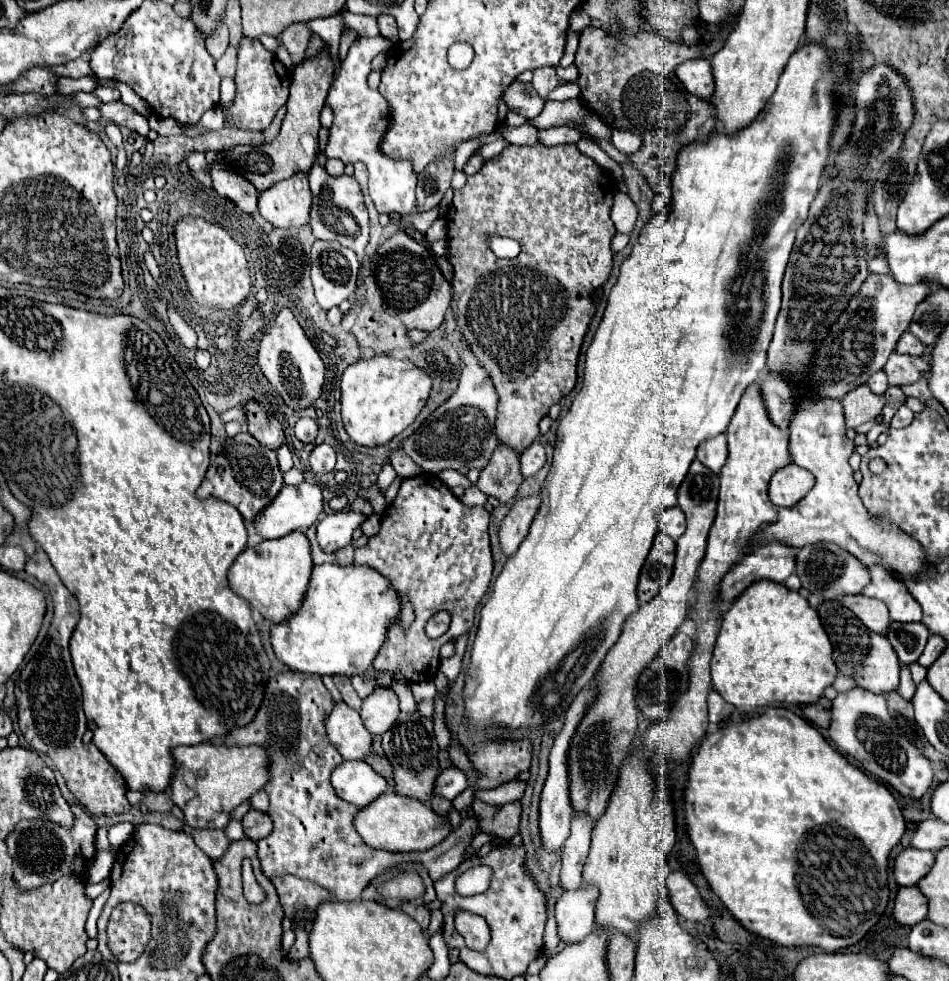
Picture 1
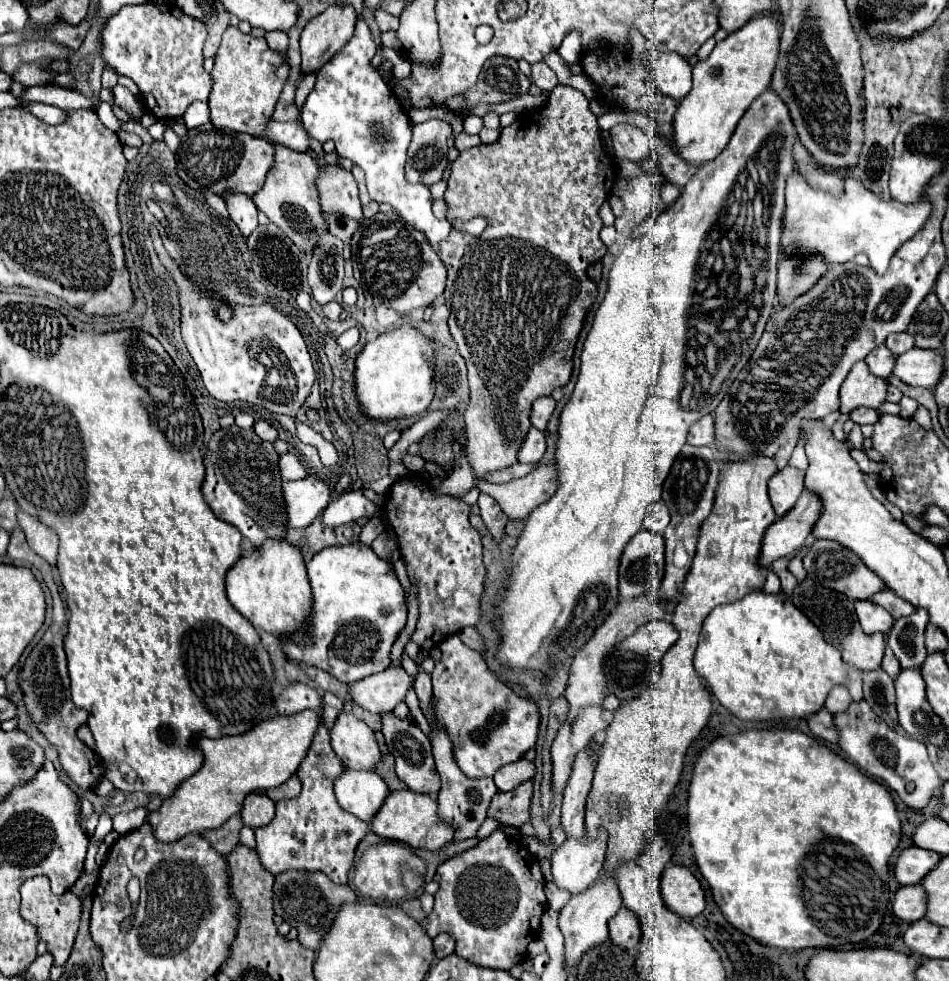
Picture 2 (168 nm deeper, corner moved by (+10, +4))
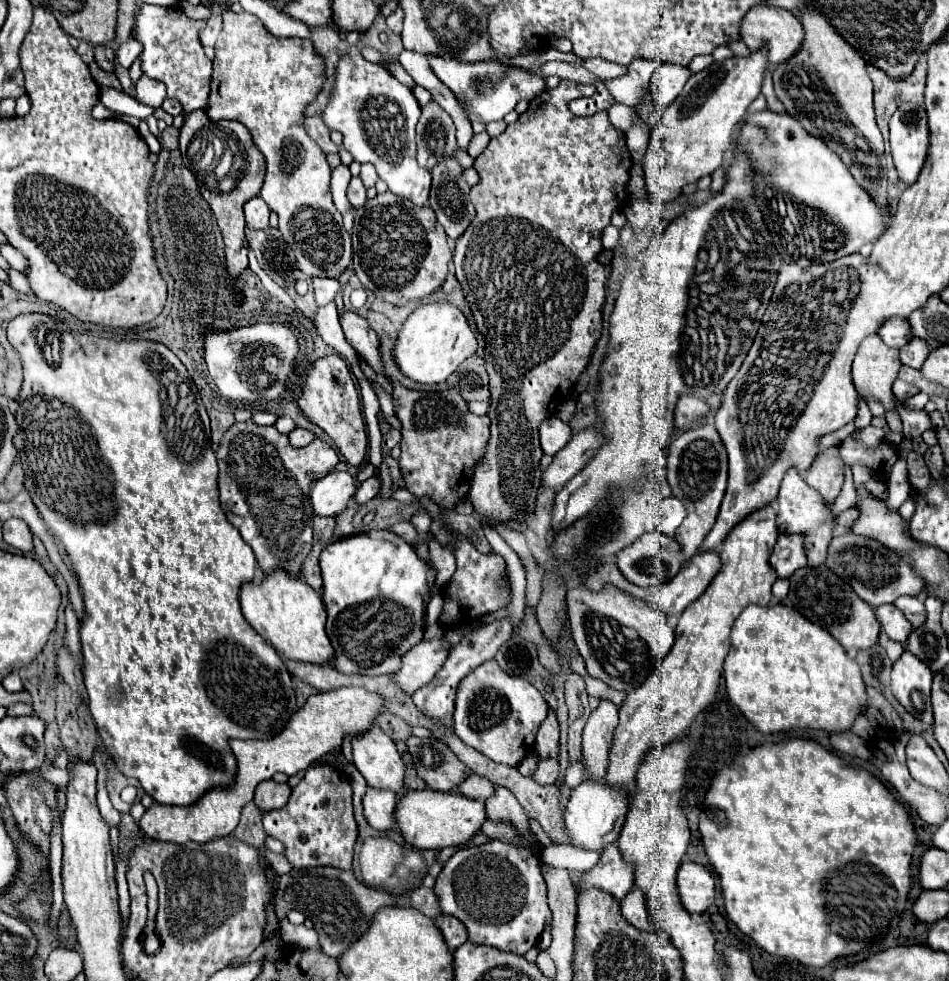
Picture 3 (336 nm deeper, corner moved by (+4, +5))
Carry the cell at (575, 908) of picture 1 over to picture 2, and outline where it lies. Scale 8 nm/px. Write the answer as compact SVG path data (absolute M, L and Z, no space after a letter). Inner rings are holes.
M604 832L596 840L564 840L552 858L554 884L570 894L580 894L594 884L604 864Z

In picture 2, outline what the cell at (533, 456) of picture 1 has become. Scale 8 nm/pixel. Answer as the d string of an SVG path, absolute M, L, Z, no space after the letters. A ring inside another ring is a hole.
M530 428L522 448L518 450L518 462L522 464L536 464L542 454L546 452L546 444L544 444L544 434L536 428Z

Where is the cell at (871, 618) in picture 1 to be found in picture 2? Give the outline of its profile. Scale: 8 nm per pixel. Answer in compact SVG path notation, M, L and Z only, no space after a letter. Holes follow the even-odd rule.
M856 600L854 608L856 608L858 620L862 624L862 630L868 634L874 634L874 632L886 634L888 628L892 628L892 624L894 624L894 618L890 616L890 612L886 612L884 608L880 608L878 604L874 604L870 600Z

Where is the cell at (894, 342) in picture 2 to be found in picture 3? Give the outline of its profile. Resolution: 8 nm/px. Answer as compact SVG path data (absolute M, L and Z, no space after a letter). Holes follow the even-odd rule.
M914 337L906 347L900 349L900 361L908 367L914 367L914 369L922 369L926 357L930 353L930 347L926 343L922 343L922 339Z

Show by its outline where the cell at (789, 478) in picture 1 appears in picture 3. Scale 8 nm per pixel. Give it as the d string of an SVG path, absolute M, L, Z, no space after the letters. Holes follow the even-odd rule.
M790 469L784 475L784 481L780 485L780 493L778 493L776 501L778 501L778 515L776 515L778 533L802 535L808 563L814 567L822 565L828 557L828 545L832 541L832 529L836 523L836 517L830 511L824 497L818 491L814 491L812 487L808 487L802 475L798 475L794 469Z

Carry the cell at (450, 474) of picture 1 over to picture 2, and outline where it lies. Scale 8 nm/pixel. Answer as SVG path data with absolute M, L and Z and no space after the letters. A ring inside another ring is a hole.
M552 464L534 468L528 476L512 480L508 484L490 484L486 480L474 480L480 492L488 492L508 516L508 520L524 520L528 514L546 502L556 488L556 474Z

